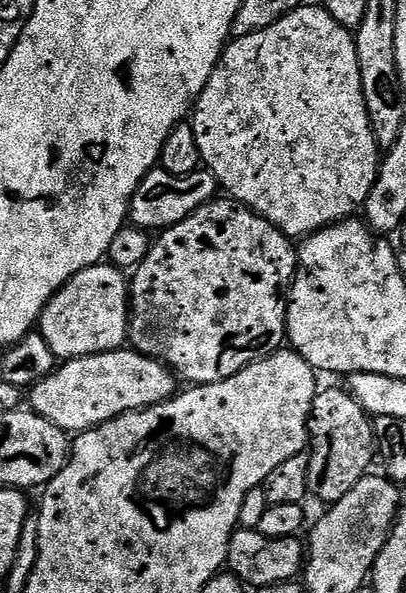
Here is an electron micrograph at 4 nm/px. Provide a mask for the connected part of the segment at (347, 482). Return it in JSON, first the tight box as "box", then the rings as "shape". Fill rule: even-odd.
{"box":[308,389,376,504],"shape":[[[319,389],[318,395],[310,409],[308,427],[308,453],[310,471],[308,484],[310,494],[318,497],[325,504],[339,502],[360,480],[371,473],[370,466],[376,462],[376,443],[374,440],[374,423],[366,409],[354,399],[349,389]]]}

